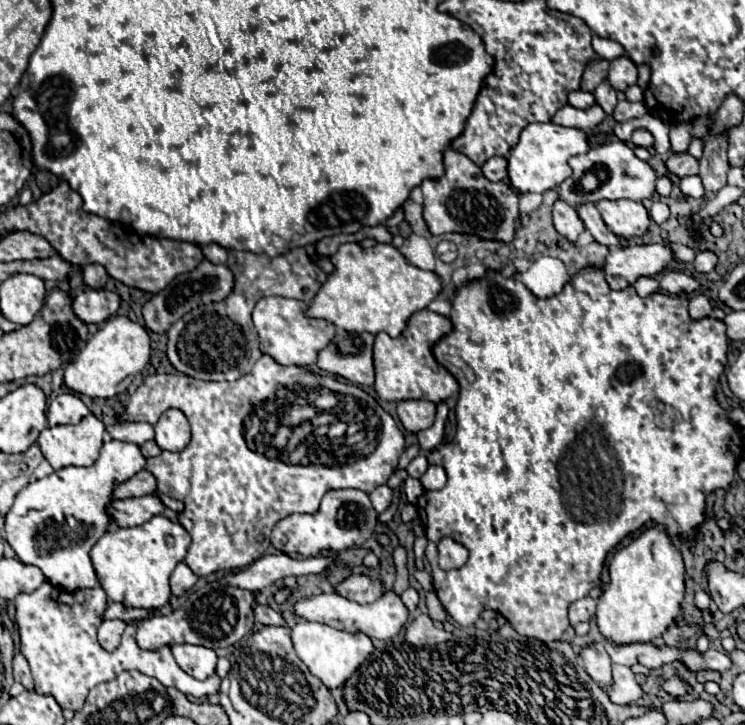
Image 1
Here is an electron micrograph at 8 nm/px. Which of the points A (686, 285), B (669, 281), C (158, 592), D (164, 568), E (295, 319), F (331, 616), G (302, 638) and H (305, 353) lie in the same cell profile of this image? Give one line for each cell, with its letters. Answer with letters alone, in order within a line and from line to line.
A B
C D
E H
F
G

